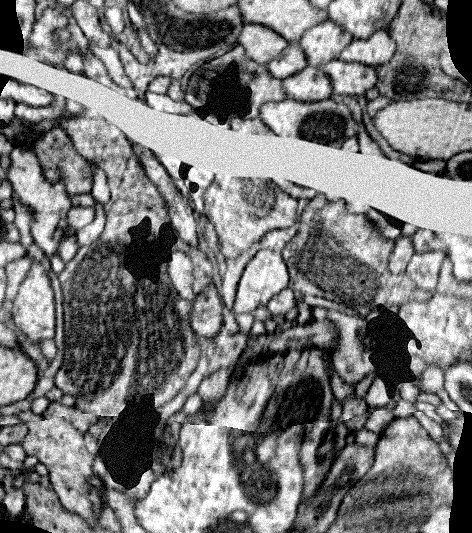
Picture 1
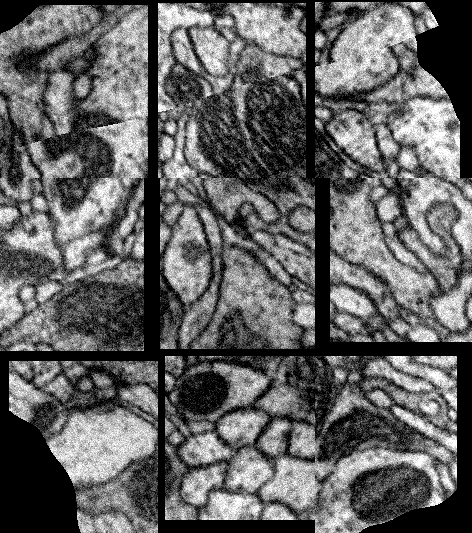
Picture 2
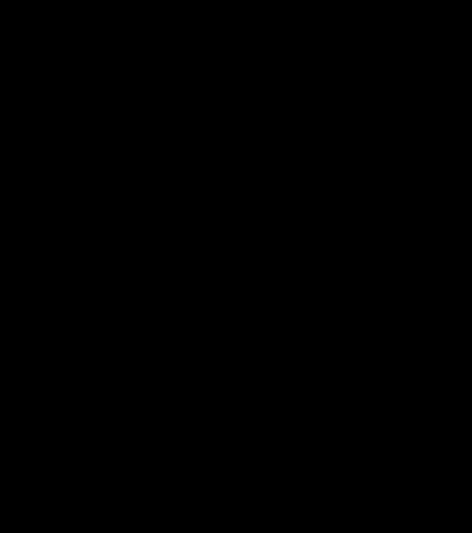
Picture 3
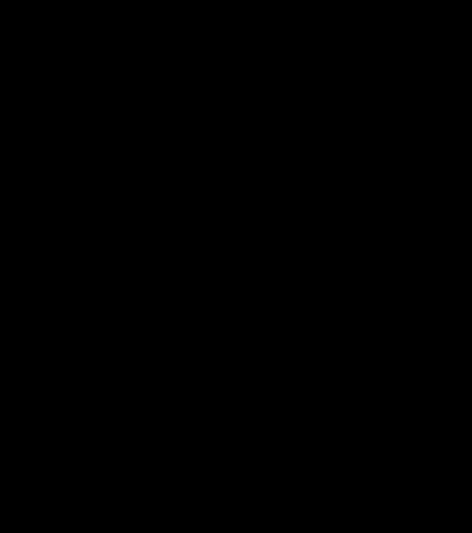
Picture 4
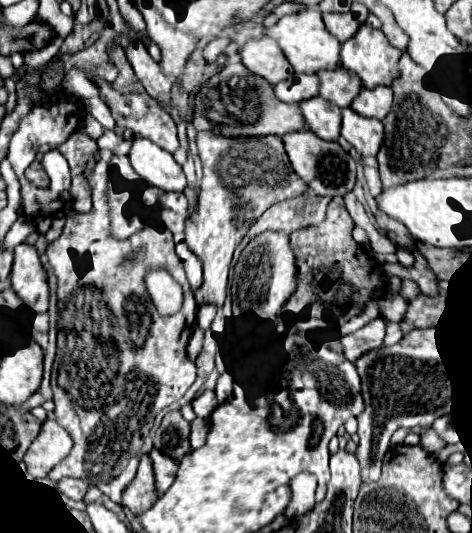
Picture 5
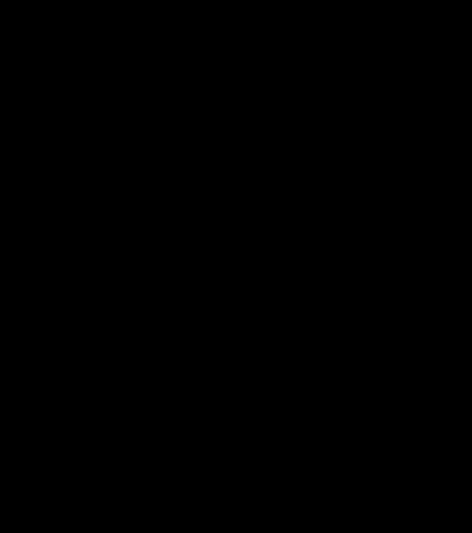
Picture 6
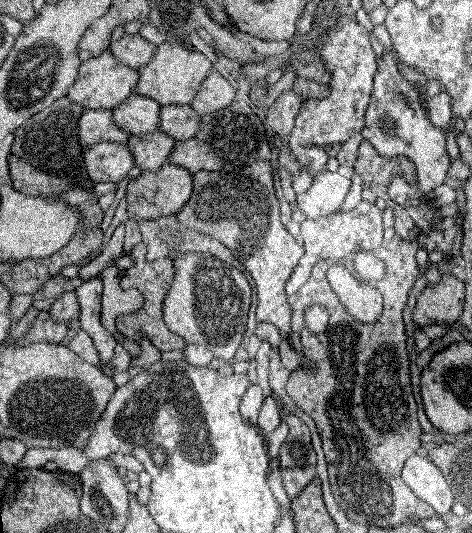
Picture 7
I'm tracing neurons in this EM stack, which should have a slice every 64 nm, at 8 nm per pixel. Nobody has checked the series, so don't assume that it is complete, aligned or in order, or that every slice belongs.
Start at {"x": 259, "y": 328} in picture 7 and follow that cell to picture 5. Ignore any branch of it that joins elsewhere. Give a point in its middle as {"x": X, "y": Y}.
{"x": 206, "y": 315}

